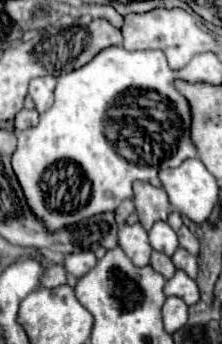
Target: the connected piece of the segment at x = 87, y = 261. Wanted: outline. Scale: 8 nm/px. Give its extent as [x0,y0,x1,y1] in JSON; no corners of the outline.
[66,252,96,278]

